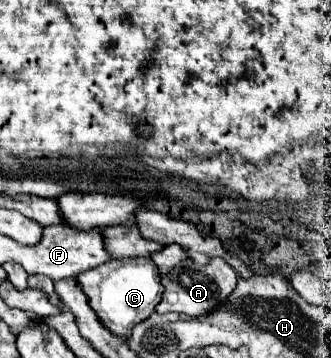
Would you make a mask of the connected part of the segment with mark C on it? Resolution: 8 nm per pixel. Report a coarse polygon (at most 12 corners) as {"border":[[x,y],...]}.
{"border":[[151,258],[109,260],[79,274],[113,330],[149,318],[163,286]]}

